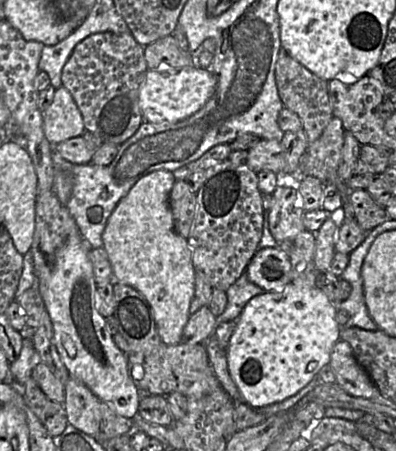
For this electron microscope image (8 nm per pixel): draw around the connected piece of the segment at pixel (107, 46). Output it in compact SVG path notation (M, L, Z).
M95 33L75 46L63 67L62 86L76 102L85 130L104 142L122 144L144 121L138 103L139 87L148 70L144 52L144 47L130 33Z

